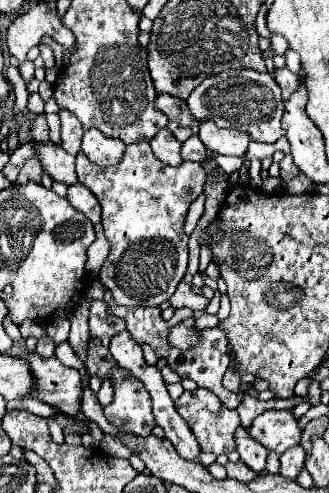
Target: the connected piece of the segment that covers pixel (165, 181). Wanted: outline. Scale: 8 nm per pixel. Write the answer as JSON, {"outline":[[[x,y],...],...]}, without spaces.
{"outline":[[[147,140],[133,142],[125,148],[125,156],[119,164],[99,168],[81,152],[77,154],[77,176],[83,186],[87,186],[99,200],[103,214],[101,224],[105,228],[105,238],[109,240],[109,256],[101,266],[99,280],[105,288],[111,290],[117,304],[123,306],[161,306],[167,298],[173,296],[179,280],[187,270],[187,240],[183,232],[185,216],[189,204],[203,192],[207,184],[205,168],[199,162],[183,162],[179,168],[171,168],[151,154],[151,144]]]}

